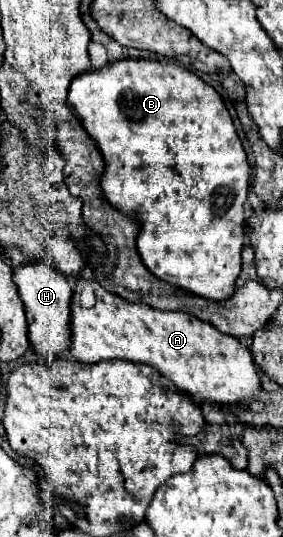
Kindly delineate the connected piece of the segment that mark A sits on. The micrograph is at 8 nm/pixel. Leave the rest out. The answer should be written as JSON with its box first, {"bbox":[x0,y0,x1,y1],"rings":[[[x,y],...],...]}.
{"bbox":[70,277,262,403],"rings":[[[80,277],[76,279],[74,297],[72,297],[72,347],[70,355],[80,363],[100,363],[112,359],[124,359],[132,363],[142,363],[154,367],[162,377],[170,379],[180,391],[196,397],[198,401],[214,401],[214,403],[250,403],[258,399],[262,393],[262,379],[258,365],[250,353],[250,347],[242,345],[236,337],[226,333],[218,333],[212,325],[190,317],[188,313],[170,313],[170,311],[156,311],[146,303],[130,303],[114,293],[108,293],[102,285],[94,279]]]}

